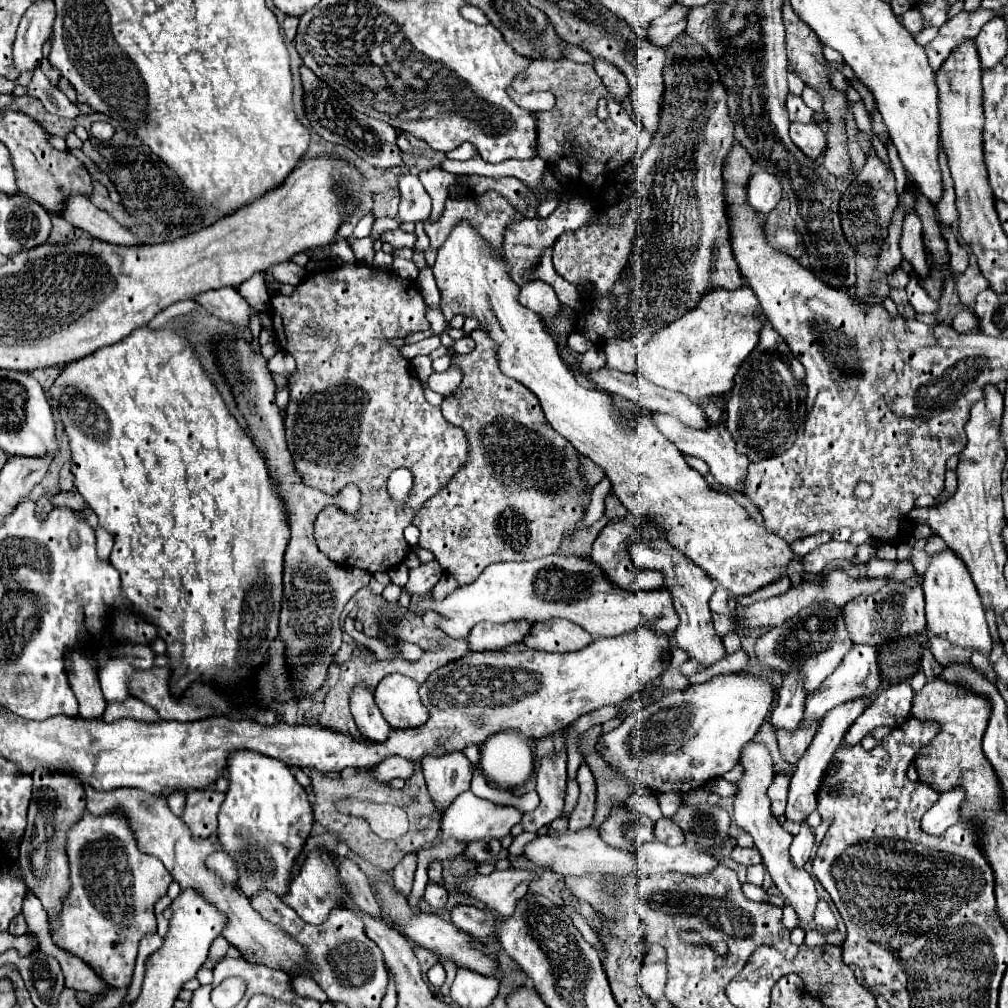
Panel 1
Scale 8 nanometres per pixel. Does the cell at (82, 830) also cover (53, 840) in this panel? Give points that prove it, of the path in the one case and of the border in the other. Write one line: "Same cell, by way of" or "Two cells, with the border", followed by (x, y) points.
Two cells, with the border (49, 913), (60, 911), (63, 899), (68, 895), (68, 890), (70, 890), (70, 871), (64, 842), (66, 841), (67, 831), (83, 816), (86, 810)

